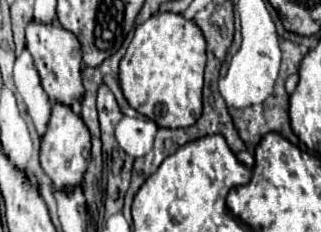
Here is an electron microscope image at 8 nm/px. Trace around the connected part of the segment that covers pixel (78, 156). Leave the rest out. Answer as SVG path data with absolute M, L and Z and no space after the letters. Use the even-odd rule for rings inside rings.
M55 101L47 131L41 137L39 153L41 153L41 167L51 177L57 189L69 189L69 187L81 185L83 173L91 157L91 137L89 137L89 129L85 121L79 115L75 115L71 107Z

